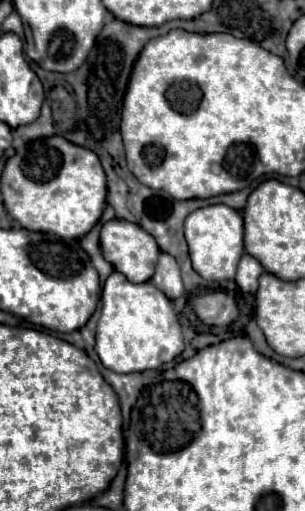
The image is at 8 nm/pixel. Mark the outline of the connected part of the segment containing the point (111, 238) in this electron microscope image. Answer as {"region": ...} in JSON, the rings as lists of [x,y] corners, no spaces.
{"region":[[[112,219],[112,221],[104,223],[104,227],[100,231],[100,249],[102,249],[104,259],[110,261],[114,265],[114,269],[120,271],[122,275],[126,275],[126,279],[130,279],[132,283],[150,281],[154,275],[158,255],[160,255],[160,247],[156,245],[156,241],[150,233],[146,233],[136,223],[128,223],[128,221],[120,221],[120,219]]]}

